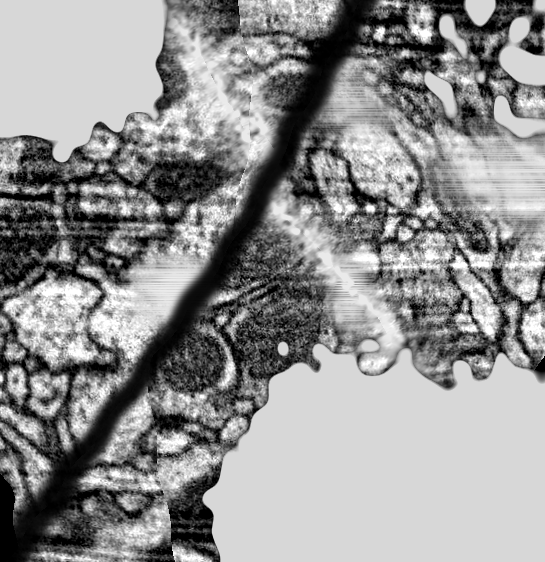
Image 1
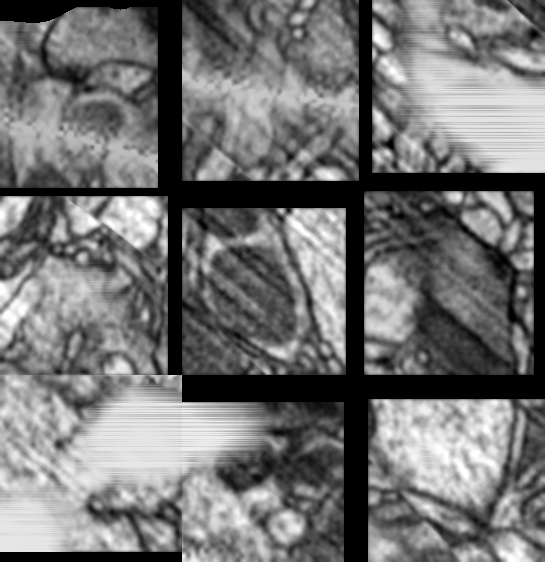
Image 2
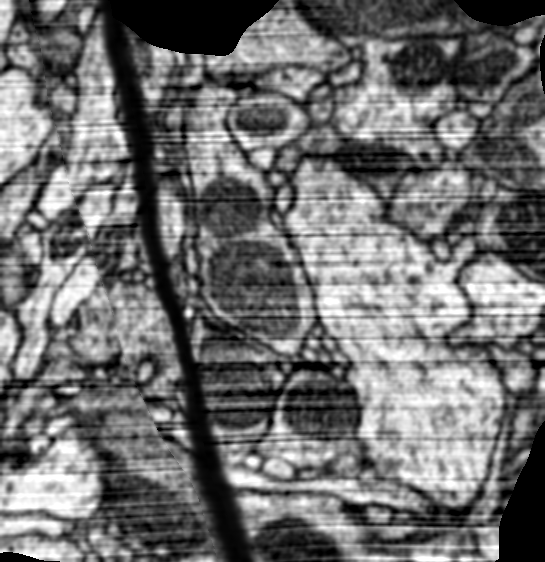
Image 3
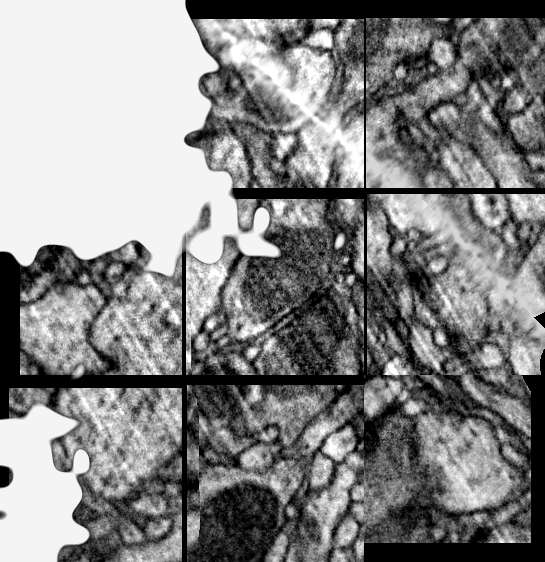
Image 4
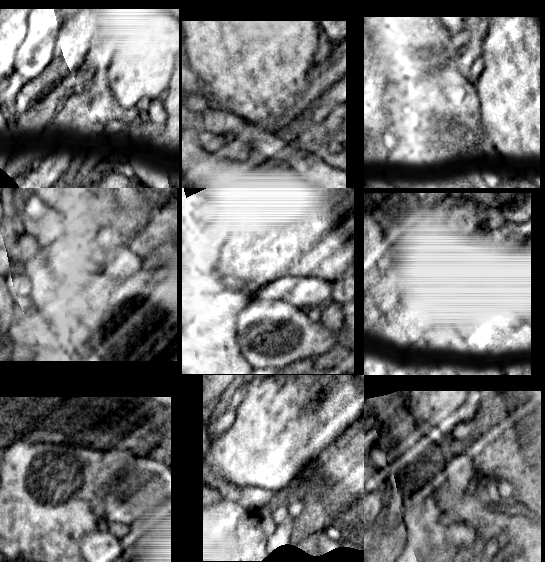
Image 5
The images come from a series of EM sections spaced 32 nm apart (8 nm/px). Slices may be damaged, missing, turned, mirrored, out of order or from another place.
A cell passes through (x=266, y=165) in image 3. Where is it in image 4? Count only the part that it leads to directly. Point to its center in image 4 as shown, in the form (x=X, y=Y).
(x=284, y=146)

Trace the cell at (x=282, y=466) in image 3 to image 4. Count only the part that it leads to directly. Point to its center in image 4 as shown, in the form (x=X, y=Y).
(x=257, y=459)

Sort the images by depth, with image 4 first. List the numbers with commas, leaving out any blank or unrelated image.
4, 5, 1, 2, 3

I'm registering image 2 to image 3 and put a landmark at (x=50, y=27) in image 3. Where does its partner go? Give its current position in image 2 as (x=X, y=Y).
(x=224, y=21)

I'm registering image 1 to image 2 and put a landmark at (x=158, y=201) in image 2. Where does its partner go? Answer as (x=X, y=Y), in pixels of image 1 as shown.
(x=345, y=141)

